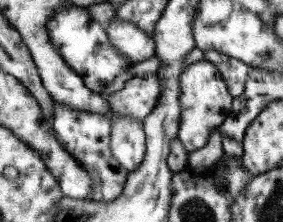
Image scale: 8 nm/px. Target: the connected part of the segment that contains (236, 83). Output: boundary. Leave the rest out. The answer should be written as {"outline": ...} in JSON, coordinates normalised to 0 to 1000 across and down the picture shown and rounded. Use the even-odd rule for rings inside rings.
{"outline":[[[756,225],[714,230],[714,261],[724,279],[742,279],[781,333],[806,428],[827,441],[855,423],[880,320],[862,284]]]}

